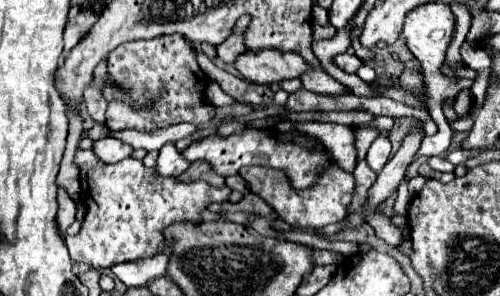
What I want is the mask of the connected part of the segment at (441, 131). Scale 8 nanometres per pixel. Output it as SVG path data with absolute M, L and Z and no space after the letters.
M446 120L442 122L436 122L438 124L438 132L432 136L432 138L424 138L418 152L416 152L416 158L418 156L444 156L444 152L448 150L448 144L450 144L450 136L452 136L452 128L448 126Z

